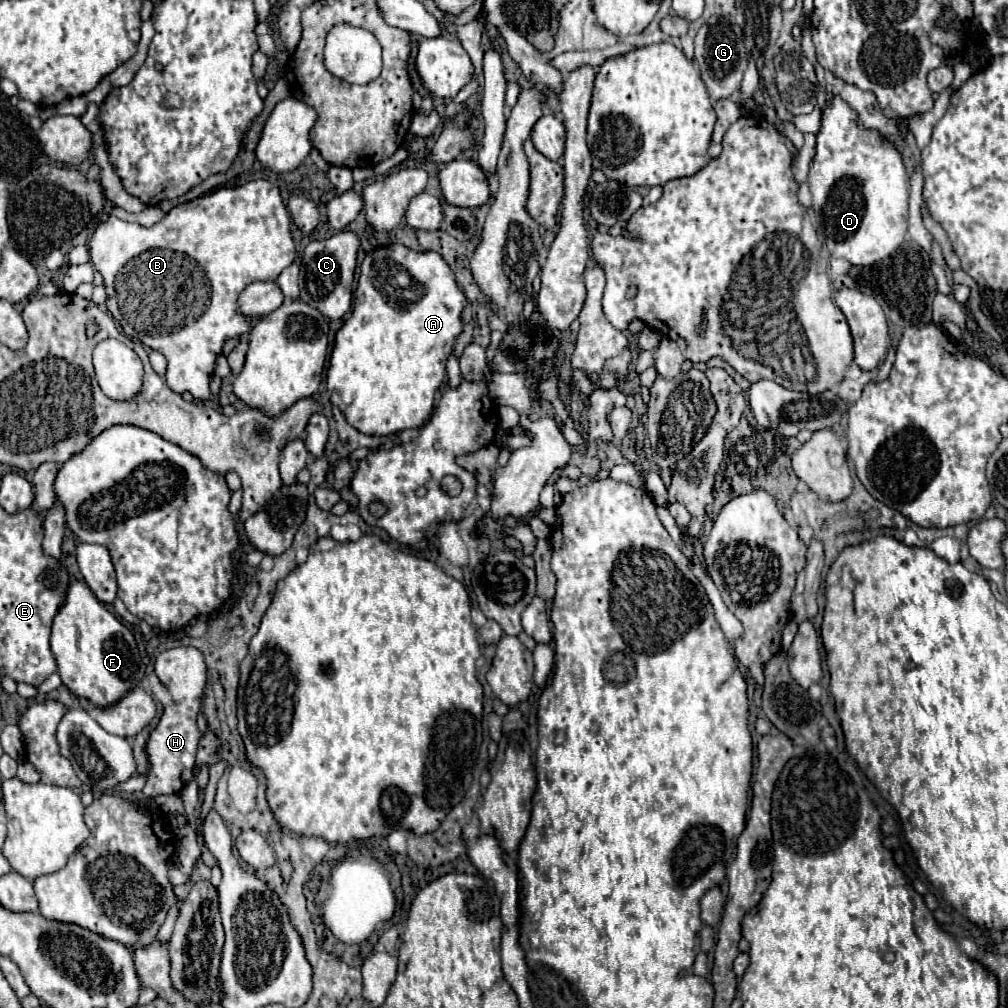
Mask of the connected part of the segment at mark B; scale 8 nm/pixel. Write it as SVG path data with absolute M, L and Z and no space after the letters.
M265 179L249 181L233 189L223 187L181 203L149 229L117 217L99 223L89 239L89 255L95 269L103 275L107 309L127 337L165 355L169 363L165 375L167 385L175 393L189 391L195 399L209 399L209 379L225 341L237 339L251 329L251 319L243 319L237 313L237 295L249 283L275 281L275 277L293 263L295 245L289 223L289 211L283 205L279 189Z

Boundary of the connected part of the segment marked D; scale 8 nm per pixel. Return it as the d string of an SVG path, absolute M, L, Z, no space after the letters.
M833 97L823 109L821 131L817 133L817 155L811 163L809 185L813 195L813 215L825 229L825 245L833 257L865 267L889 257L907 233L909 181L901 153L891 143L883 143L877 131L859 129L855 111Z

